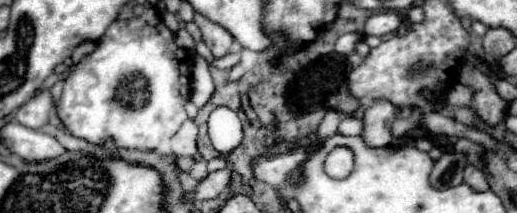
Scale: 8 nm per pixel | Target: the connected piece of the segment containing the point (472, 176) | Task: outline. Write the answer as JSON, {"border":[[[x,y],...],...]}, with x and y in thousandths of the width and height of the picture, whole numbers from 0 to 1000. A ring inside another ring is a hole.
{"border":[[[905,779],[897,798],[897,854],[905,873],[913,873],[921,901],[936,901],[936,892],[948,883],[944,845],[940,845],[940,808],[928,798],[928,789],[921,789],[921,779]]]}

